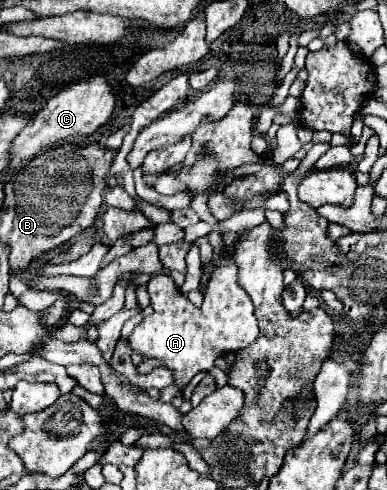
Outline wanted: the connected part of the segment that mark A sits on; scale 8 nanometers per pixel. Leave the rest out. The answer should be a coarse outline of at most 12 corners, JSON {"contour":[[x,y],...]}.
{"contour":[[212,231],[196,307],[152,275],[154,313],[128,337],[186,385],[258,339],[234,249]]}

